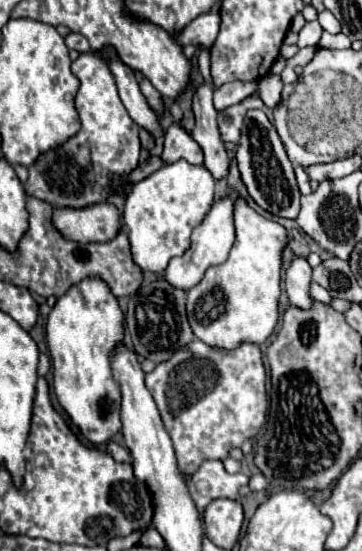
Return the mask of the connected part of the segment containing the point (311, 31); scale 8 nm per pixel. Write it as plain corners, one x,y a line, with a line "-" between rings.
310,21
302,27
300,31
300,39
298,39
298,47
308,47
308,45
318,45
318,39
322,35
322,27
318,21

